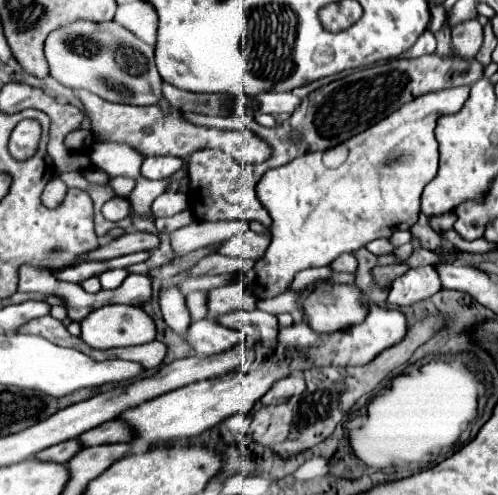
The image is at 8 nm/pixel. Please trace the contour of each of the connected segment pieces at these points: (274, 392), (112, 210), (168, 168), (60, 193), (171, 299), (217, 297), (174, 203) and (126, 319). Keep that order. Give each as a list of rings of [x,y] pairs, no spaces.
[[[296,373],[290,375],[286,379],[280,379],[278,383],[274,383],[274,387],[260,399],[262,405],[272,405],[272,403],[284,403],[288,401],[292,395],[300,395],[304,391],[306,383],[304,383],[304,375]]]
[[[112,197],[108,203],[104,203],[102,213],[104,213],[104,217],[106,217],[108,221],[120,221],[120,219],[128,217],[128,213],[130,213],[130,203],[128,203],[128,199]]]
[[[146,157],[142,163],[142,175],[148,179],[162,179],[170,177],[182,167],[186,167],[186,159],[180,157]]]
[[[54,177],[52,181],[48,181],[48,185],[44,187],[44,193],[42,193],[42,203],[50,209],[58,207],[62,201],[64,201],[64,195],[66,195],[68,187],[62,183],[60,177]]]
[[[178,285],[166,287],[160,291],[160,309],[162,309],[164,321],[168,323],[168,327],[172,327],[178,335],[186,335],[192,319],[186,307],[186,297],[178,289]]]
[[[236,283],[208,291],[208,317],[218,317],[242,307],[244,295]]]
[[[166,191],[160,197],[156,197],[156,201],[152,203],[152,213],[154,213],[154,217],[170,217],[170,215],[184,211],[186,207],[188,207],[186,193]]]
[[[106,305],[102,309],[94,309],[82,321],[82,339],[94,349],[110,349],[110,347],[128,347],[150,343],[156,337],[154,321],[140,309],[132,305]]]

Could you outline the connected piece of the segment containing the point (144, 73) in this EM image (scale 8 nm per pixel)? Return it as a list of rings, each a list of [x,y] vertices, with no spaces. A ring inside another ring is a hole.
[[[78,21],[66,25],[48,35],[44,51],[50,63],[50,75],[70,89],[88,89],[106,101],[126,105],[156,105],[162,97],[162,77],[154,65],[154,47],[140,41],[134,33],[130,33],[116,21],[110,23]]]

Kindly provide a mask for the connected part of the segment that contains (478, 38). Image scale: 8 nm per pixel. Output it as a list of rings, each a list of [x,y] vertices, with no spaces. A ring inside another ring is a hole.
[[[470,19],[452,27],[454,55],[462,59],[474,59],[482,45],[482,25],[478,19]]]

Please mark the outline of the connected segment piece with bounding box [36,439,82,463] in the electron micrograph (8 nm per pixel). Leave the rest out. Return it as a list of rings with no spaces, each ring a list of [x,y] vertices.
[[[66,441],[66,443],[60,443],[60,445],[54,445],[54,447],[48,447],[44,451],[40,451],[40,455],[36,455],[36,459],[40,461],[56,461],[56,463],[68,463],[78,451],[82,449],[80,441]]]

